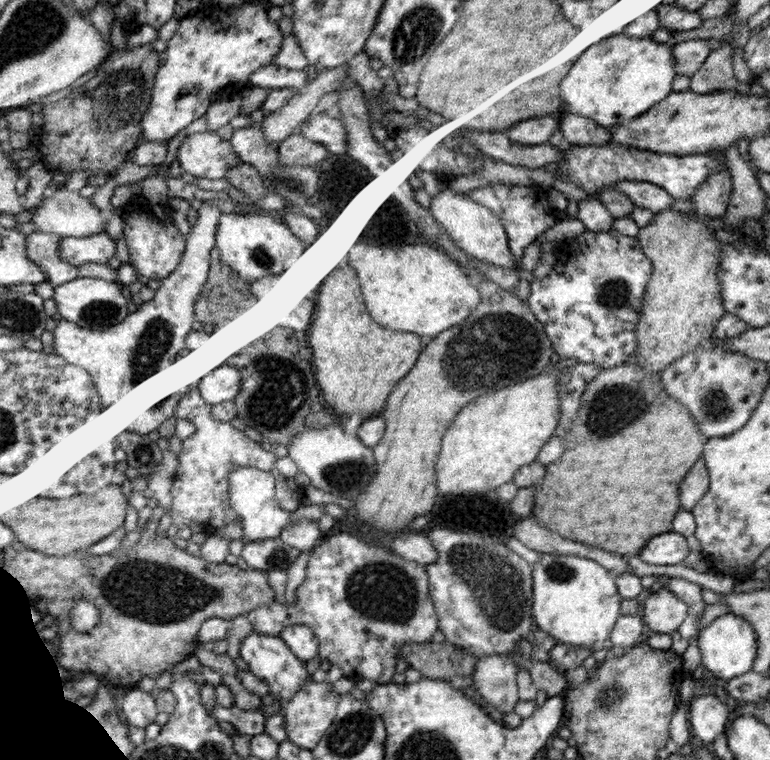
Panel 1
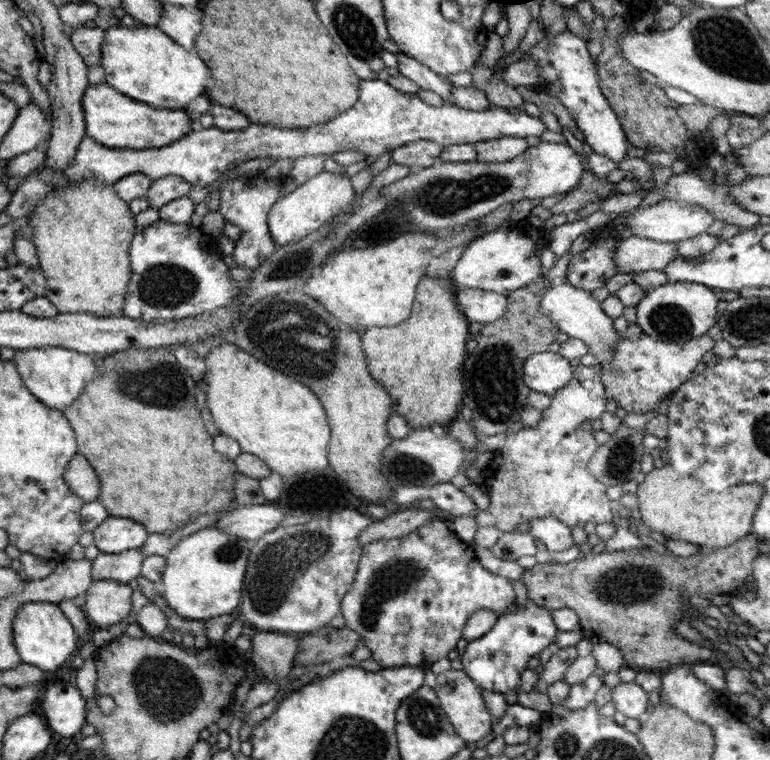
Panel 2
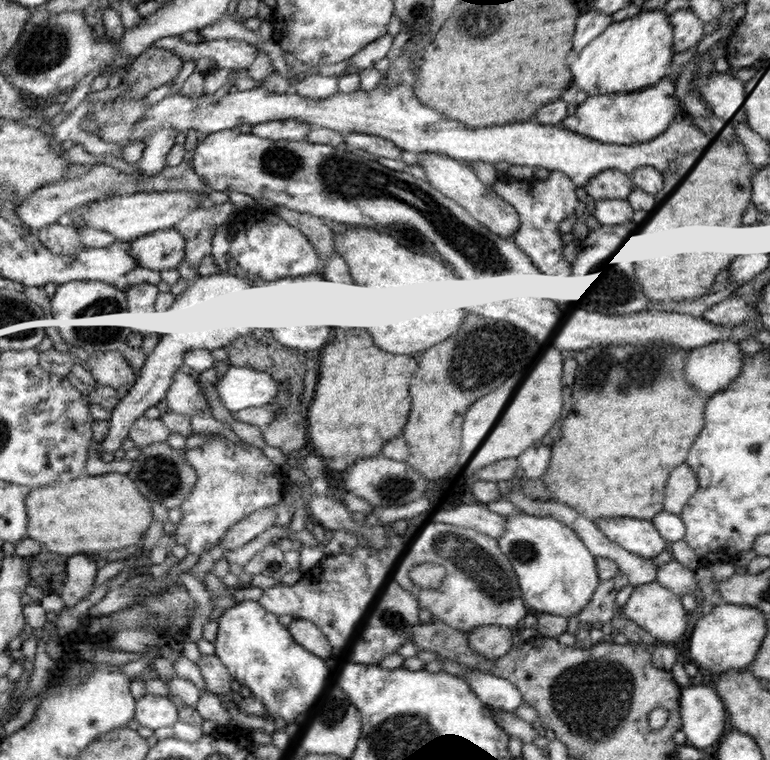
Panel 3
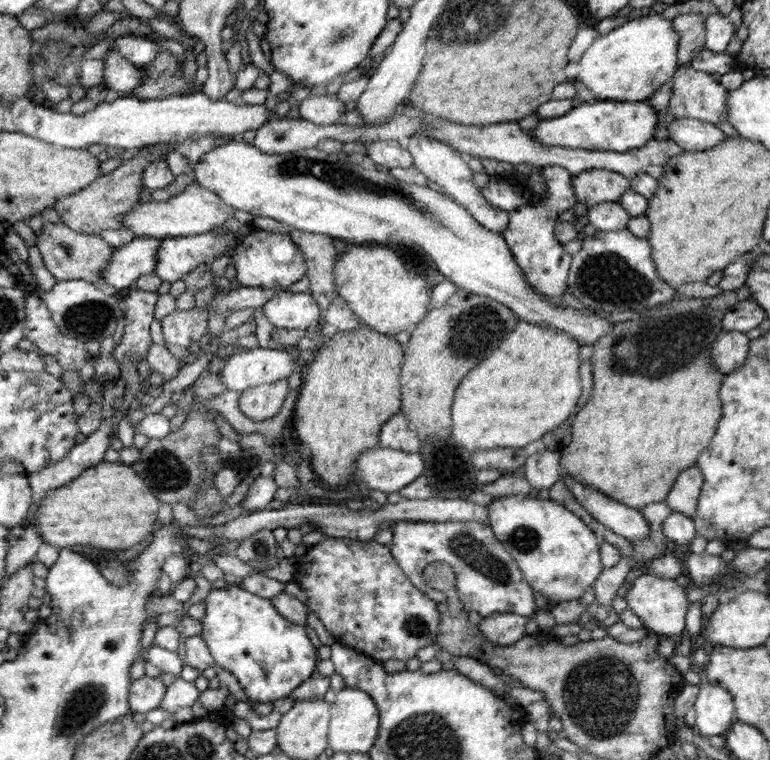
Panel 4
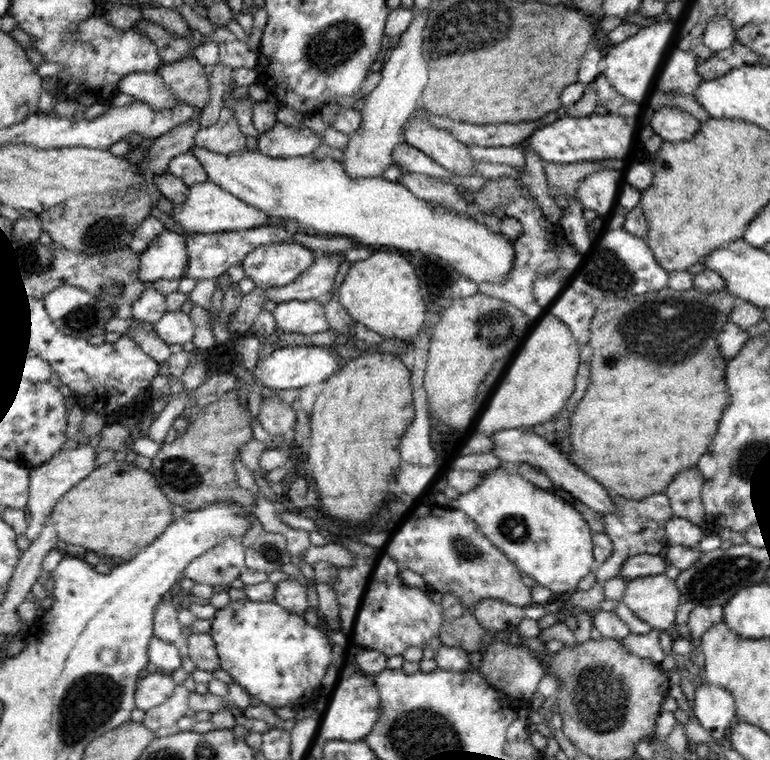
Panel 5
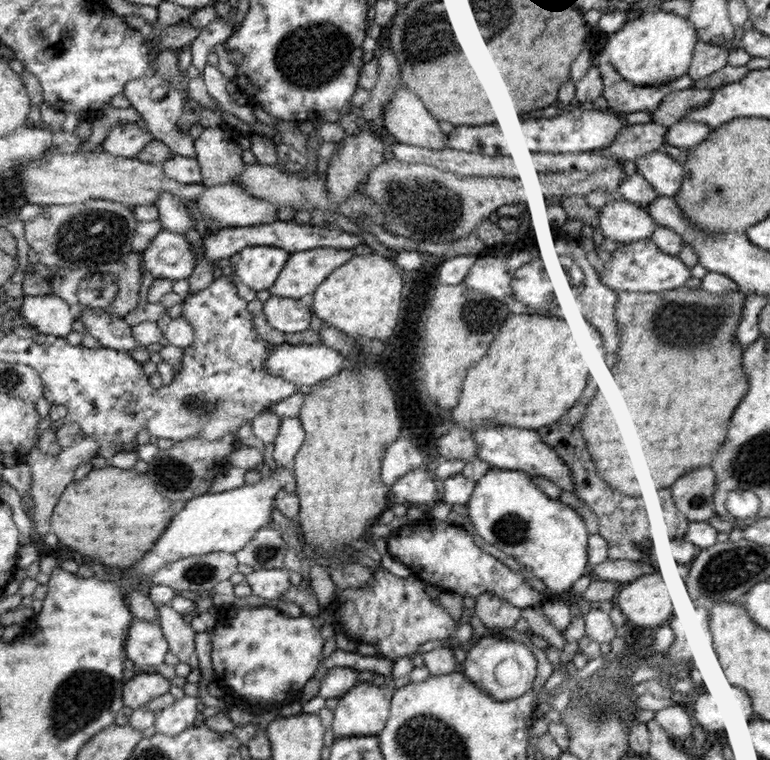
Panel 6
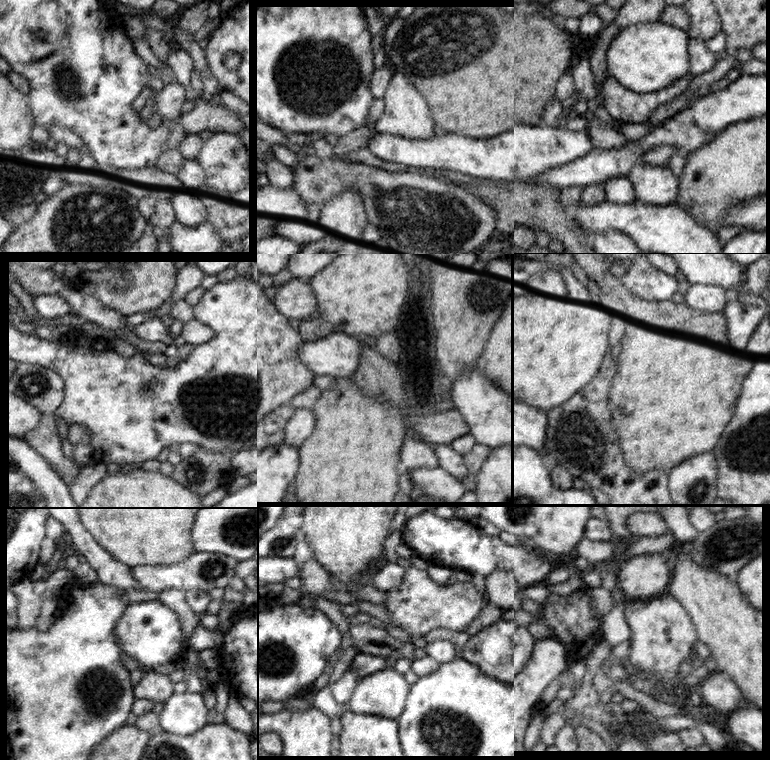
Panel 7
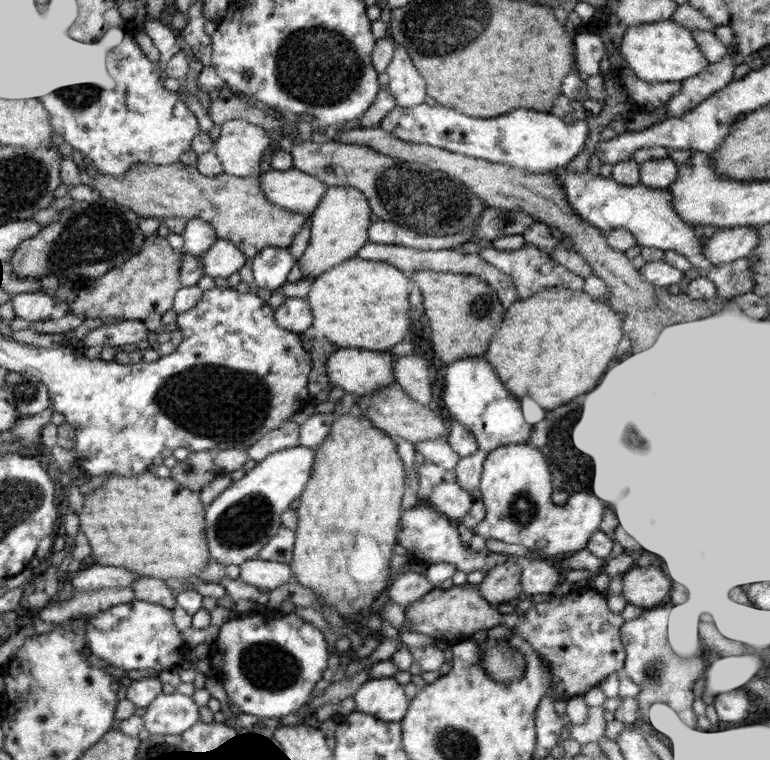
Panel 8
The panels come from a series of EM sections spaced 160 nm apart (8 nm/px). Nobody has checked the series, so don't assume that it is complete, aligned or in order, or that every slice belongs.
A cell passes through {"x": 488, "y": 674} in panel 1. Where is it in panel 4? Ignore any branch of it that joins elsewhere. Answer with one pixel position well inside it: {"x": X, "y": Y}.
{"x": 505, "y": 629}

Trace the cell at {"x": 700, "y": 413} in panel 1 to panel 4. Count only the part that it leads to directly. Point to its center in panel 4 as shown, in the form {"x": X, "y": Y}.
{"x": 730, "y": 350}

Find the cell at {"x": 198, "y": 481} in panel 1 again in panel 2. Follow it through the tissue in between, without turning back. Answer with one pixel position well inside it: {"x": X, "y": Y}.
{"x": 541, "y": 471}

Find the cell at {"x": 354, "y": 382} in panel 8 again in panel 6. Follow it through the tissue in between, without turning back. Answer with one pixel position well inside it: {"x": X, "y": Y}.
{"x": 307, "y": 365}

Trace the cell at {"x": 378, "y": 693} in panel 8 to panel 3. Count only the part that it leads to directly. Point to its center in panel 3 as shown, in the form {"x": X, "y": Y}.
{"x": 334, "y": 728}

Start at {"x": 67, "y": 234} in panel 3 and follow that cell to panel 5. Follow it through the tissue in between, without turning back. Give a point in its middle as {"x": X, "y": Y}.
{"x": 114, "y": 276}

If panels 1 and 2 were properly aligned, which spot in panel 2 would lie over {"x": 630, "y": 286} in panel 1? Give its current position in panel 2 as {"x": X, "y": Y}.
{"x": 148, "y": 275}

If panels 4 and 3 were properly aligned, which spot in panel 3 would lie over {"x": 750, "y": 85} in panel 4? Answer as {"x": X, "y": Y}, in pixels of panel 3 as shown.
{"x": 753, "y": 72}

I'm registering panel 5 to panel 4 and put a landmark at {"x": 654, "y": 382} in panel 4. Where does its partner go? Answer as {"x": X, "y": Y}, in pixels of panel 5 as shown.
{"x": 649, "y": 379}

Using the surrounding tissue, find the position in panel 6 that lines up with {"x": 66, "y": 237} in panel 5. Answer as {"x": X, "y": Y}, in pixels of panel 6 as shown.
{"x": 52, "y": 239}

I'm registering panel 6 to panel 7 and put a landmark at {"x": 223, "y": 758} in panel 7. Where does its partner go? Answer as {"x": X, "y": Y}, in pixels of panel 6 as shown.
{"x": 209, "y": 759}

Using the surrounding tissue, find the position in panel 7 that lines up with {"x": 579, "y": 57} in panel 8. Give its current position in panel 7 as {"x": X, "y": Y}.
{"x": 572, "y": 66}

